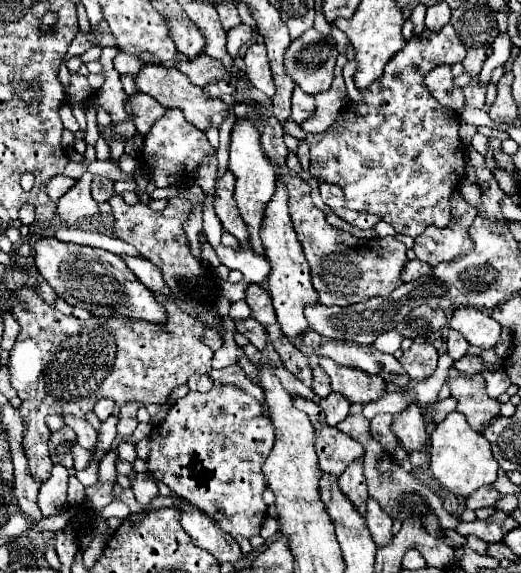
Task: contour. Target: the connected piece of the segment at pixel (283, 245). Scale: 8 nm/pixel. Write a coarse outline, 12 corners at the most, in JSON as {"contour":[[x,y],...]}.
{"contour":[[288,189],[264,213],[268,287],[286,337],[308,329],[316,303],[310,269],[290,223]]}

